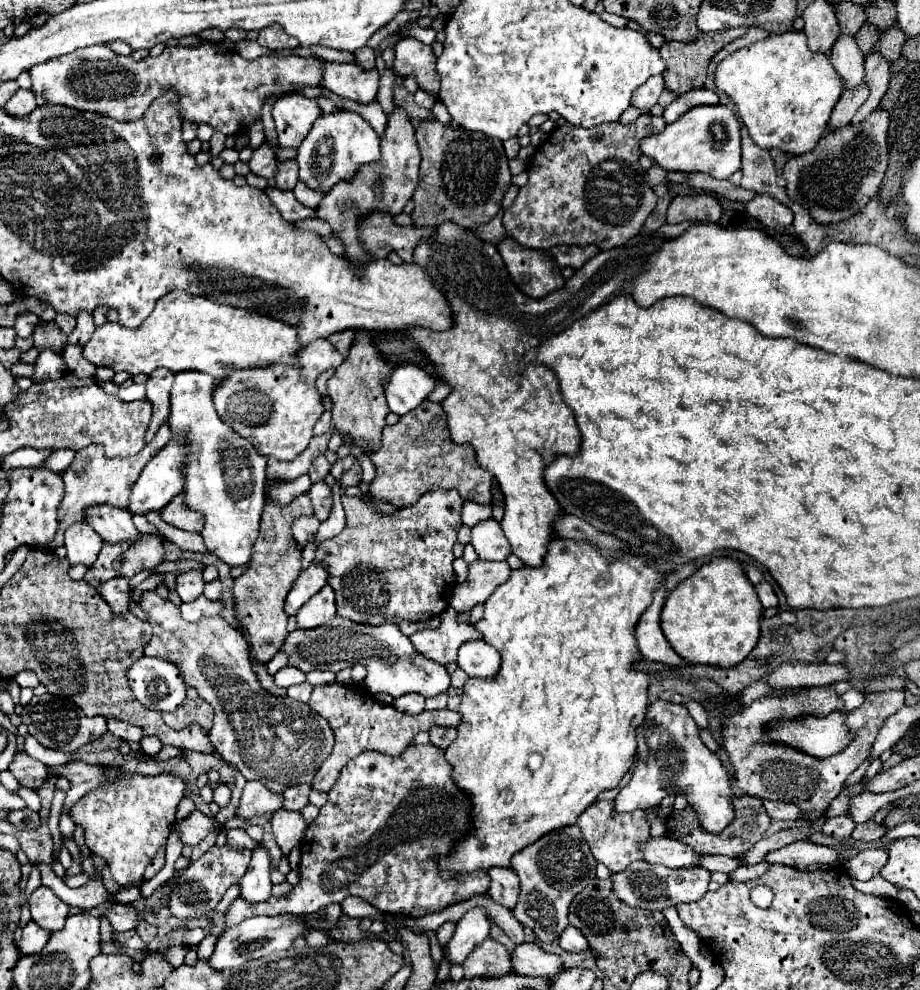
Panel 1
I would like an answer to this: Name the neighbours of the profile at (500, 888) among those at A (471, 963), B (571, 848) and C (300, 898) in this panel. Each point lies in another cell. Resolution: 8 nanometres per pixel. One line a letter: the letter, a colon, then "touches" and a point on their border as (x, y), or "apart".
A: apart
B: touches (518, 885)
C: touches (490, 881)

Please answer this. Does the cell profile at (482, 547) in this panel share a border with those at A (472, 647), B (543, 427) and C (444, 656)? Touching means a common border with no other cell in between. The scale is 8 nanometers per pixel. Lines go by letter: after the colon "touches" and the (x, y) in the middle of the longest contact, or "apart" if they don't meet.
A: apart
B: touches (505, 537)
C: apart

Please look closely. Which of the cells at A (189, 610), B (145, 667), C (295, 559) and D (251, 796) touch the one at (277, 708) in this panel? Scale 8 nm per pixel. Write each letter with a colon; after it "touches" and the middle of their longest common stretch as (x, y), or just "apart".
A: touches (195, 620)
B: touches (169, 662)
C: touches (250, 649)
D: touches (265, 785)

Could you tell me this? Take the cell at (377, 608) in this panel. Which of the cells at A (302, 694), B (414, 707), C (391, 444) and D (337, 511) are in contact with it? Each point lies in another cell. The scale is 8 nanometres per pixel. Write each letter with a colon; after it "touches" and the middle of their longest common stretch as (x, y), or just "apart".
A: apart
B: apart
C: touches (434, 489)
D: touches (342, 528)

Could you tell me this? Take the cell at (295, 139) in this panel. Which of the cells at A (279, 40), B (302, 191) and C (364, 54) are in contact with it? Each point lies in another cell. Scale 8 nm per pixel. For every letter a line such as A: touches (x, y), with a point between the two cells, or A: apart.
A: apart
B: apart
C: apart

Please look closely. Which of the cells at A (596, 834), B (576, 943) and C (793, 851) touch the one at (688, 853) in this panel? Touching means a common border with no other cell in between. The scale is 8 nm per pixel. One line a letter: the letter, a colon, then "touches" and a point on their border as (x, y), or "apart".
A: touches (639, 845)
B: apart
C: apart

